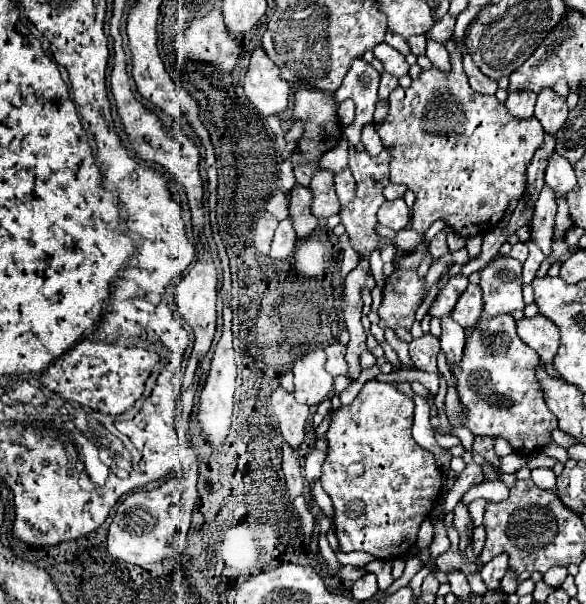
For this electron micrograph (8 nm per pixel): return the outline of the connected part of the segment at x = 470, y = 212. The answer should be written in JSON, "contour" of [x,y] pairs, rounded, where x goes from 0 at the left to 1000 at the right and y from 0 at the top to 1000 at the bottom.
{"contour":[[[770,88],[770,121],[759,124],[742,111],[722,118],[698,147],[677,144],[664,157],[664,190],[647,210],[654,240],[671,240],[667,250],[667,300],[688,303],[708,320],[701,376],[725,389],[742,363],[756,363],[773,382],[804,392],[838,382],[858,359],[872,333],[886,333],[896,316],[896,276],[927,237],[927,210],[913,194],[882,197],[869,190],[845,157],[807,151],[787,108],[787,88]]]}

